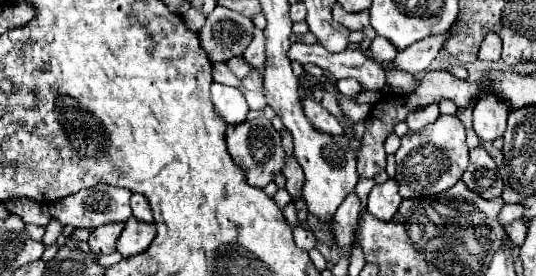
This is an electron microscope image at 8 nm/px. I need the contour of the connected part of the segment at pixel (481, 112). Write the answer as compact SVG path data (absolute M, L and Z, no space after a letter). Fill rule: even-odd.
M496 91L482 95L474 107L474 131L482 141L494 141L504 135L508 101Z

